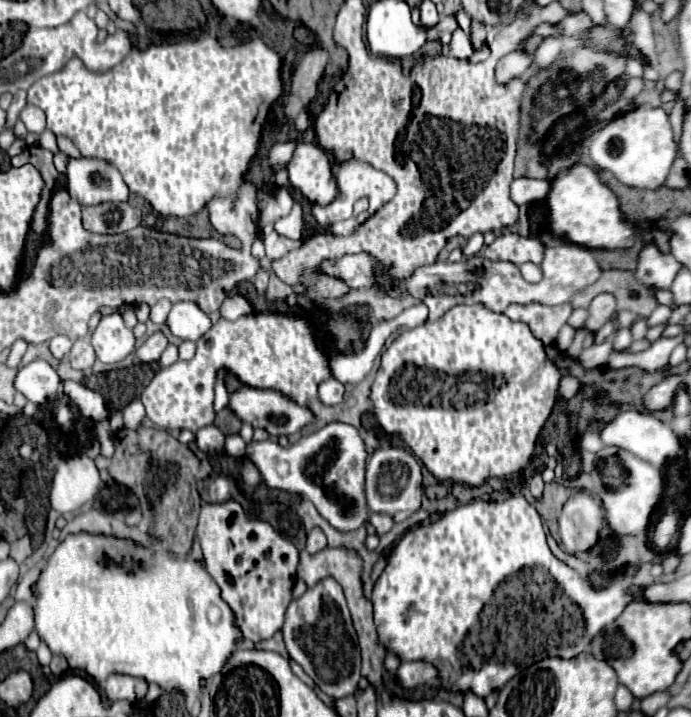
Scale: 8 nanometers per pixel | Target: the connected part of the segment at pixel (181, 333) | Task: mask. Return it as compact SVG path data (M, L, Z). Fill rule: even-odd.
M178 302L172 306L168 326L180 340L196 342L198 338L202 338L202 334L206 334L206 330L210 330L212 320L194 302Z

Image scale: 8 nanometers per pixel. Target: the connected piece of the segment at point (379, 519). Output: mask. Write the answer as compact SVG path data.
M372 514L372 526L376 528L376 534L378 534L378 536L382 536L382 534L390 532L392 524L394 524L394 522L392 522L392 518L382 516L382 514Z

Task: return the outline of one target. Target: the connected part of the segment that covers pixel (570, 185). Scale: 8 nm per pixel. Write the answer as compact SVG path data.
M576 164L564 176L556 178L548 196L548 208L550 230L554 234L564 234L578 246L618 250L634 244L634 222L622 222L618 198L608 186L598 180L596 168Z

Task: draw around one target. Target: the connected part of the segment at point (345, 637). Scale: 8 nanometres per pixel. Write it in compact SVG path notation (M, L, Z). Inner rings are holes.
M334 578L320 580L314 588L308 588L302 598L292 600L286 610L282 632L290 658L302 666L324 694L344 698L356 692L356 684L360 680L360 646L342 586ZM320 616L322 622L318 622Z

